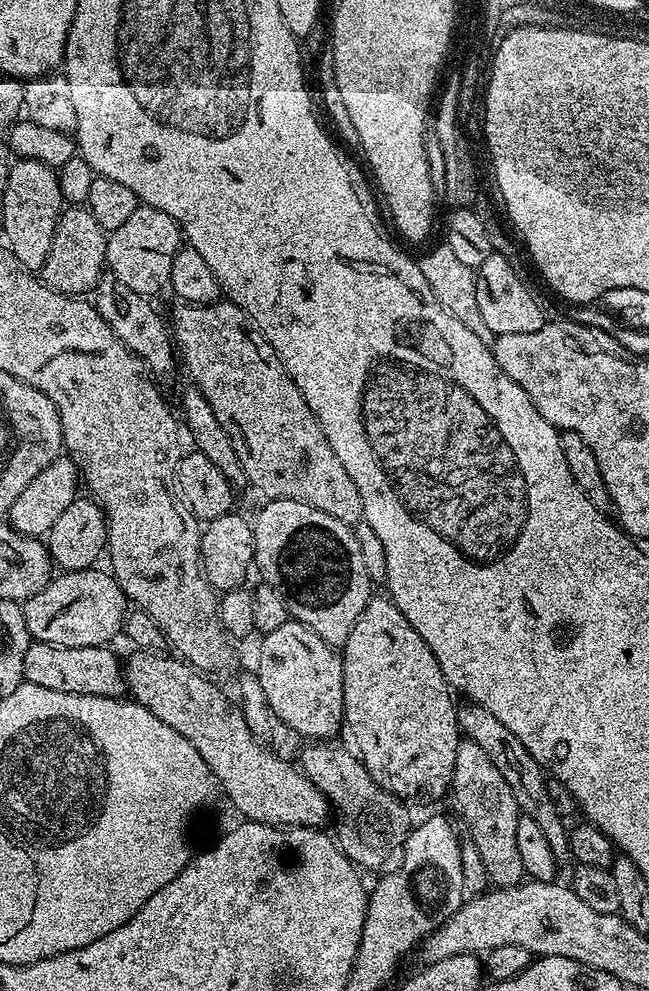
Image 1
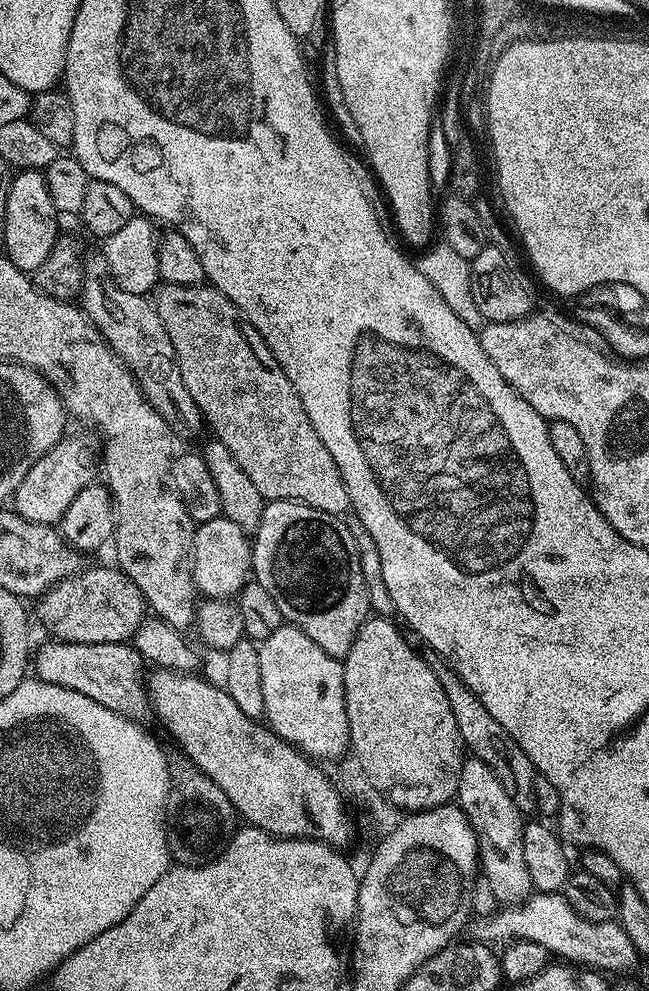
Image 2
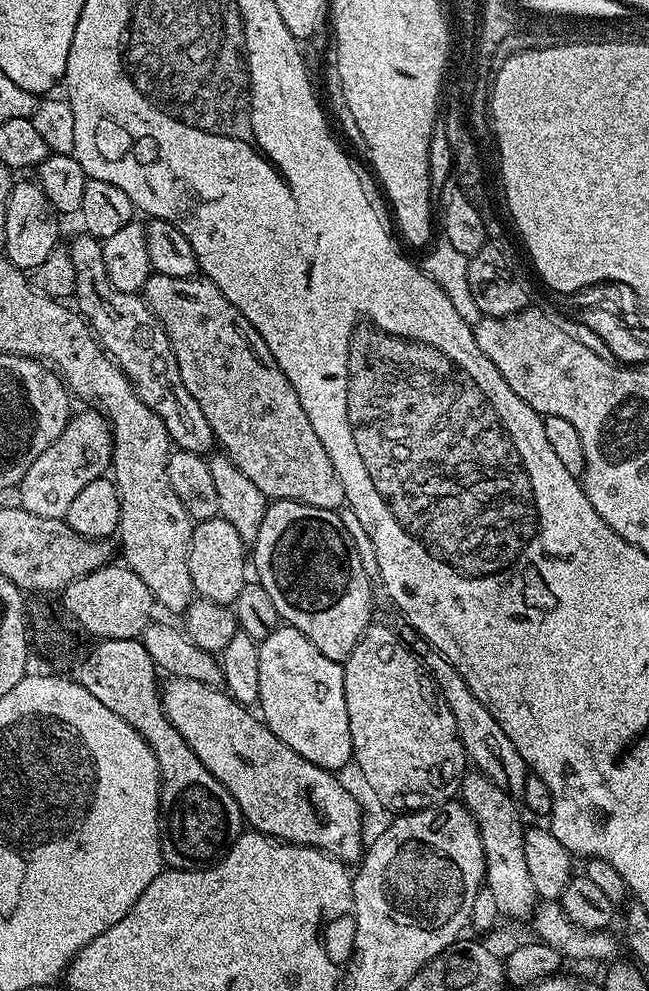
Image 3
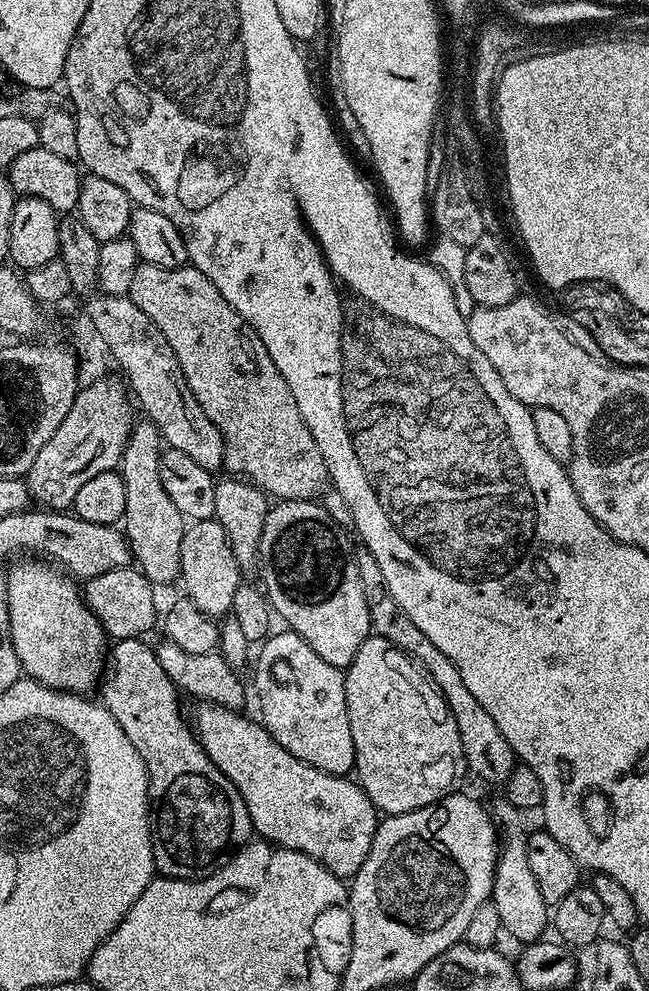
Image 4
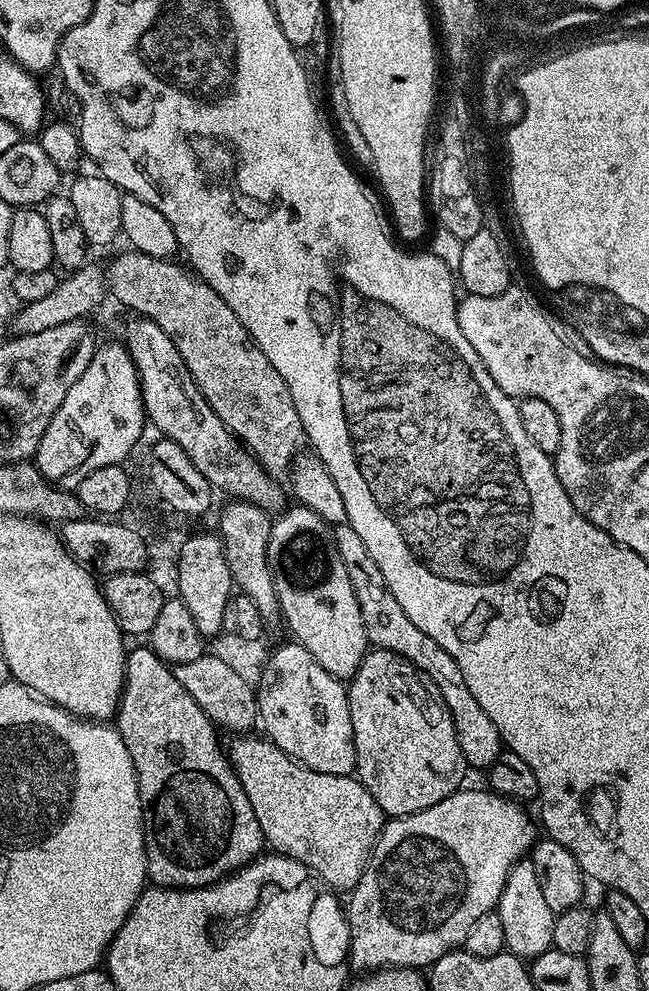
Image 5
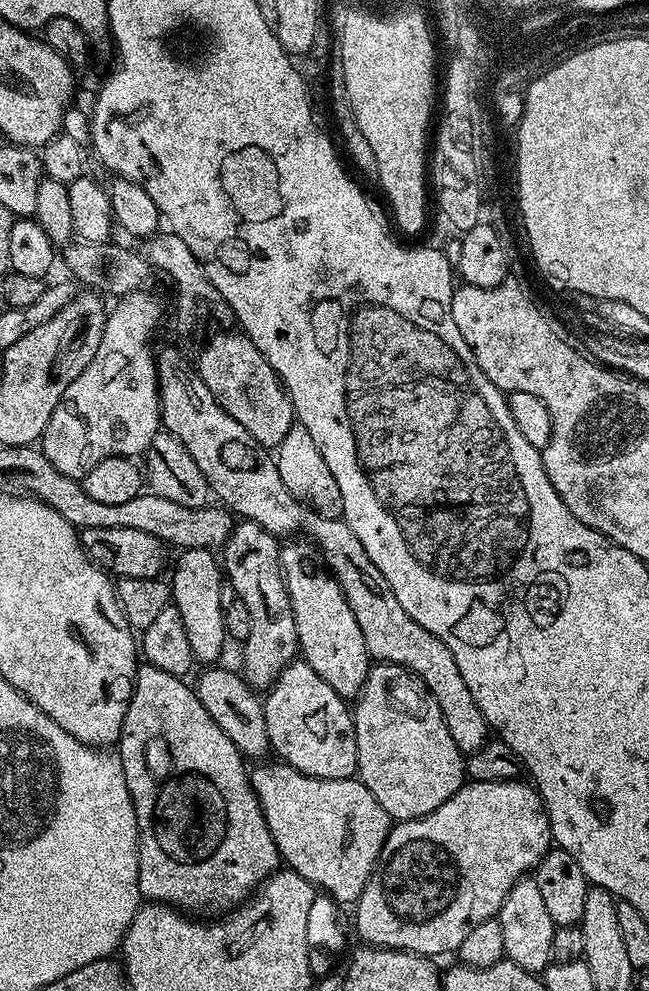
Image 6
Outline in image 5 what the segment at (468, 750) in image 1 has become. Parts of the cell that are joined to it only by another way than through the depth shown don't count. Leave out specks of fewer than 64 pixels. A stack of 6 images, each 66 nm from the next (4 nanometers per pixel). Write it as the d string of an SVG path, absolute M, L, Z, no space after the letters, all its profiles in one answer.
M525 858L512 867L494 911L502 918L505 949L521 960L531 962L552 947L556 916L550 906L546 906L546 898L542 894L542 886L538 886L538 874L534 874L531 859Z

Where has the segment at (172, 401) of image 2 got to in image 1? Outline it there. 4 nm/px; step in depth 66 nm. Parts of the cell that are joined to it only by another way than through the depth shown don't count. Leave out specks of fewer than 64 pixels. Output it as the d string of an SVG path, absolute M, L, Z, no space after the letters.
M104 274L94 289L94 303L106 326L114 330L114 334L144 363L153 377L168 376L178 368L178 356L174 351L169 325L160 321L159 314L152 309L153 301L149 297L134 294L134 290L118 282L115 276Z

